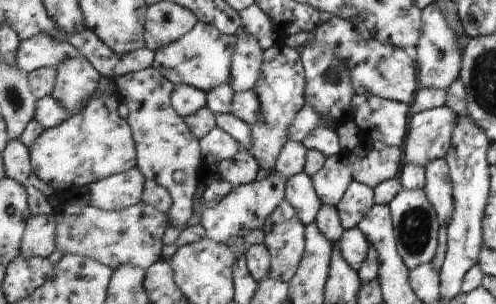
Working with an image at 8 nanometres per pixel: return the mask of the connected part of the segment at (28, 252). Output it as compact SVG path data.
M30 215L21 244L21 255L25 258L49 258L55 249L57 219L50 215Z

